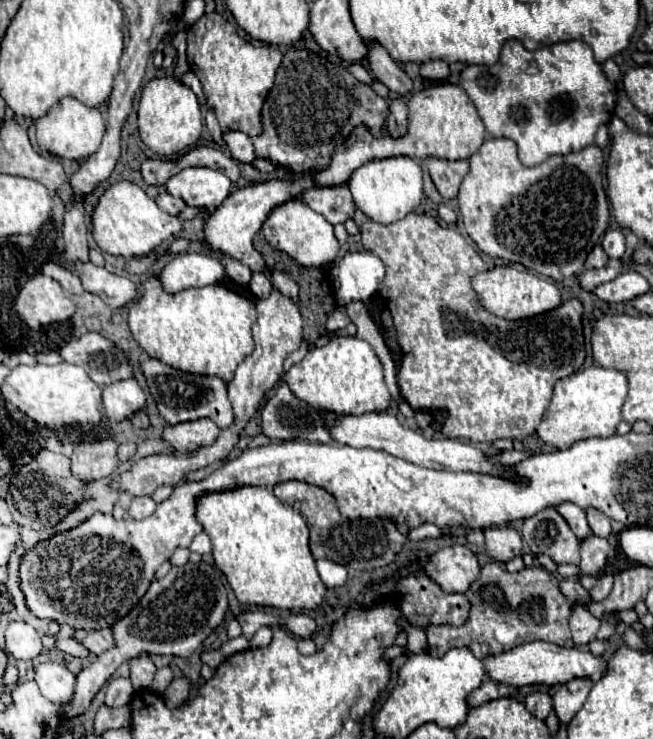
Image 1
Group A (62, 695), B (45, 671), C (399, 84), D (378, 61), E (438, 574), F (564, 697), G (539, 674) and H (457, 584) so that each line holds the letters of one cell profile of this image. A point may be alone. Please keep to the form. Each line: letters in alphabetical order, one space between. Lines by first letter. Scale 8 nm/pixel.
A B
C D
E H
F
G

